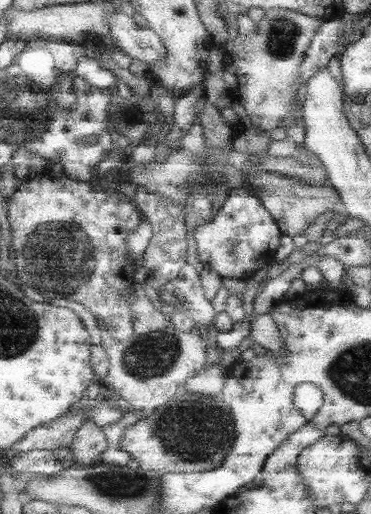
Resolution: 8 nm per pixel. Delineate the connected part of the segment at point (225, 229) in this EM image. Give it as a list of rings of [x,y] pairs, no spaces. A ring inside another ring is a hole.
[[[250,187],[234,189],[212,221],[199,224],[189,231],[196,241],[202,264],[217,272],[220,277],[244,280],[276,263],[274,254],[283,235],[273,214]],[[231,243],[234,244],[233,250],[230,249]]]

